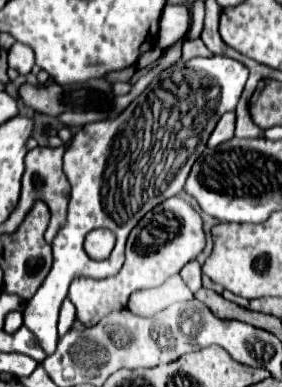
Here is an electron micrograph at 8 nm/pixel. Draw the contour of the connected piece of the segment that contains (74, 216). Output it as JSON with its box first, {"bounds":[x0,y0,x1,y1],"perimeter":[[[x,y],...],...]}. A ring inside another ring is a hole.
{"bounds":[24,56,248,354],"perimeter":[[[226,56],[192,58],[188,62],[180,60],[178,64],[162,70],[158,78],[138,98],[134,98],[130,106],[124,112],[120,112],[116,118],[86,124],[74,134],[64,154],[64,174],[68,176],[72,184],[68,222],[60,228],[58,236],[52,242],[54,264],[50,274],[46,276],[44,284],[38,288],[34,298],[30,298],[30,302],[26,304],[28,308],[24,308],[24,326],[36,336],[38,344],[42,346],[46,354],[52,354],[56,350],[58,310],[62,300],[68,294],[70,282],[78,276],[110,278],[120,272],[124,264],[124,244],[130,230],[138,224],[138,220],[146,212],[150,212],[154,206],[158,206],[166,198],[176,196],[184,188],[188,172],[192,164],[198,160],[198,156],[204,152],[206,142],[212,130],[216,128],[220,116],[224,112],[236,110],[236,104],[240,100],[246,80],[248,80],[248,68],[240,64],[238,60],[232,60]],[[94,228],[108,228],[116,236],[116,246],[106,260],[92,260],[84,252],[84,236]]]}

